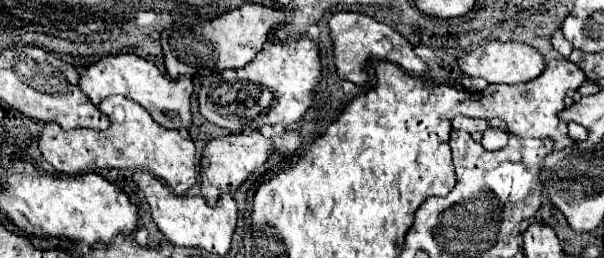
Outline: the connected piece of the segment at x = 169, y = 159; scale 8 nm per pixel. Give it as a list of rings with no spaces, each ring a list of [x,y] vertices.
[[[106,97],[100,107],[110,117],[110,129],[62,129],[56,123],[46,123],[40,135],[40,151],[44,159],[66,175],[84,175],[96,169],[146,169],[154,177],[162,179],[176,195],[184,195],[196,183],[194,155],[196,147],[192,139],[178,129],[160,127],[150,113],[126,99],[126,97]]]

